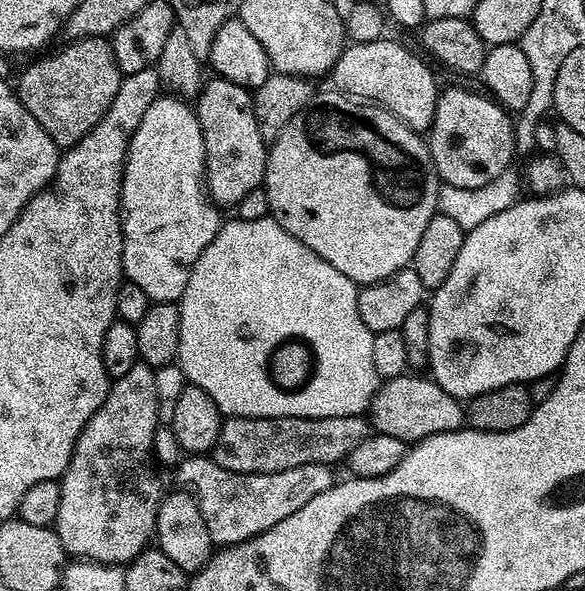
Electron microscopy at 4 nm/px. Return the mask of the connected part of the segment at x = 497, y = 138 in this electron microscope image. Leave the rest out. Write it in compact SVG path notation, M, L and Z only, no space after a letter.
M446 87L437 97L437 109L433 113L433 125L426 132L425 142L431 150L435 171L443 183L457 185L457 189L477 189L477 185L489 185L493 177L501 177L512 166L511 158L517 155L517 131L511 128L512 116L486 94L477 95L461 87Z

